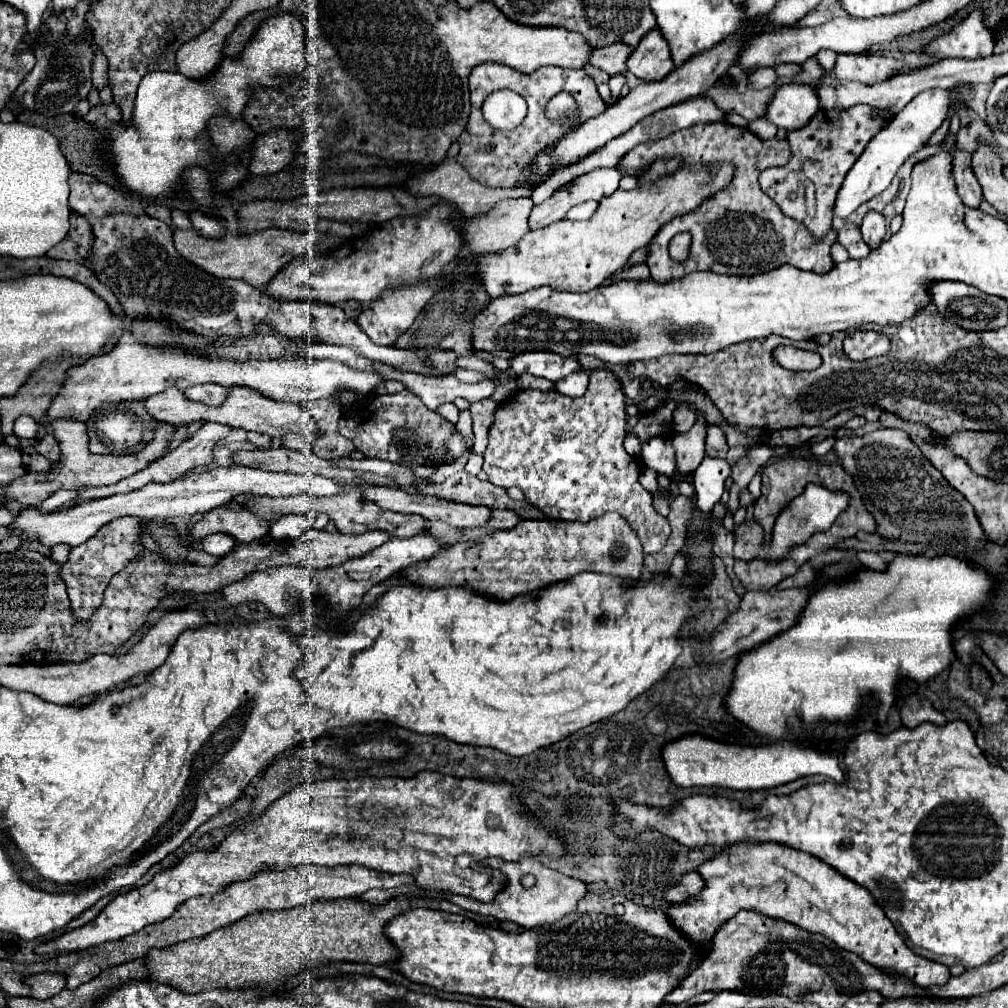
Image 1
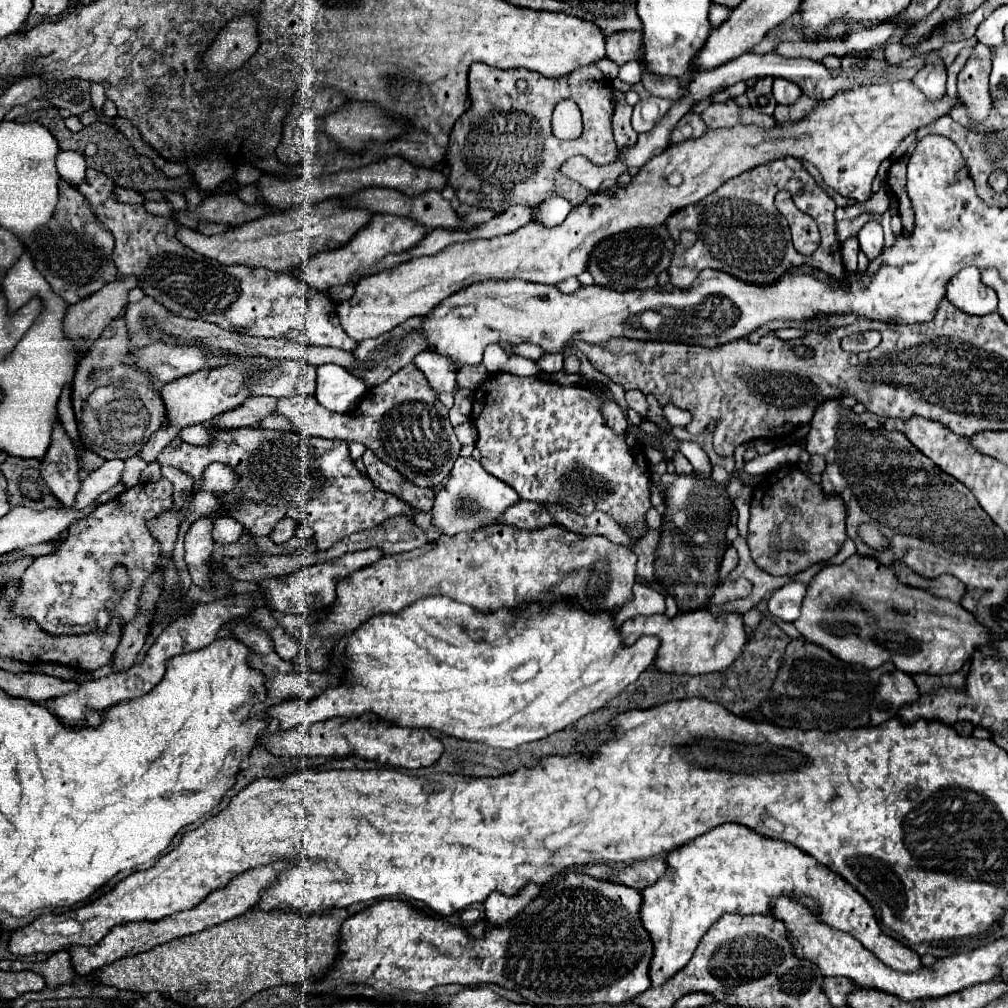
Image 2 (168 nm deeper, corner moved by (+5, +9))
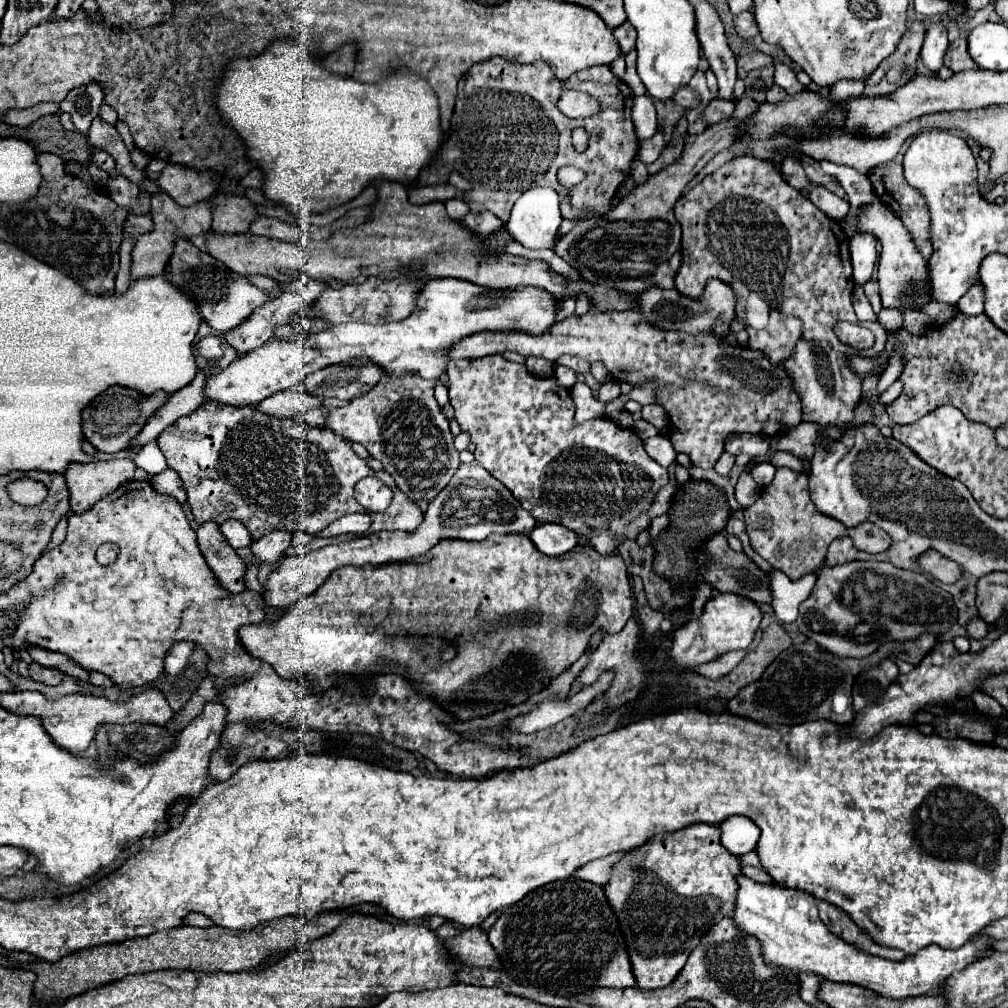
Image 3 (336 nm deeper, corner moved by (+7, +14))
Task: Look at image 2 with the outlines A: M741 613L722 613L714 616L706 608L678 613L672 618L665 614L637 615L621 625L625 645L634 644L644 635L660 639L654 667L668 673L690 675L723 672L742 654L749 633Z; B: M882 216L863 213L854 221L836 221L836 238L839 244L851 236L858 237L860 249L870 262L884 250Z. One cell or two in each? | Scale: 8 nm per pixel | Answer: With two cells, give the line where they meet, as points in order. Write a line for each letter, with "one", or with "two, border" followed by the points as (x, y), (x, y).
A: one
B: two, border (879, 221), (873, 218), (869, 219), (858, 230), (856, 235)

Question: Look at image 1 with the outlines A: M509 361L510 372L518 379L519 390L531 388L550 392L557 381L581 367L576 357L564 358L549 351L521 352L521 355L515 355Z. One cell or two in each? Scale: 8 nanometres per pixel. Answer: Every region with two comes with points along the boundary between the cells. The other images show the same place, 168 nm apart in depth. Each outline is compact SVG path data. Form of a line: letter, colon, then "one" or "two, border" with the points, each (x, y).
A: two, border (516, 376), (528, 372), (554, 383)

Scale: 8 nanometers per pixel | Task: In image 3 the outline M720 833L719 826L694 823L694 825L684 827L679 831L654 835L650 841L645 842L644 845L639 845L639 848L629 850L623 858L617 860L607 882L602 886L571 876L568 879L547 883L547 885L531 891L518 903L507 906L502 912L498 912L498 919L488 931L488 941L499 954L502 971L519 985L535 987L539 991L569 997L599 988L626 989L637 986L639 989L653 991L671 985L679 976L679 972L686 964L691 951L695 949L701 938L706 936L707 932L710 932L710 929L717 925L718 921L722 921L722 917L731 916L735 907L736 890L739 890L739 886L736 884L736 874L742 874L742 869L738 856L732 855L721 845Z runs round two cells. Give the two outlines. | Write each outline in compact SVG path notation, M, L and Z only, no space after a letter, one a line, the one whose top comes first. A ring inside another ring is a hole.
M694 823L679 831L664 832L661 834L654 835L650 841L639 845L639 848L629 850L626 852L623 858L617 860L614 863L610 876L602 885L603 891L605 892L605 900L609 907L611 907L615 918L618 921L619 932L623 934L624 947L628 956L628 961L631 965L632 973L635 977L636 986L639 989L653 991L656 989L664 989L671 985L673 981L679 976L679 972L683 969L686 964L687 958L690 957L691 951L695 949L695 946L701 941L701 938L706 936L707 932L710 932L713 926L717 925L718 921L722 921L722 917L732 915L732 910L735 907L736 901L736 890L739 890L738 884L736 884L736 874L742 874L740 861L738 856L729 853L720 841L719 826L707 825L703 823Z
M571 876L568 879L547 883L547 885L543 885L543 887L531 891L531 893L523 897L518 903L507 906L502 912L498 912L498 919L489 928L488 941L491 943L491 946L495 948L497 954L499 954L502 971L506 973L511 980L522 986L535 987L535 989L539 991L546 991L558 996L569 997L573 997L578 993L587 993L590 990L599 988L626 989L636 987L635 977L632 973L630 962L628 961L626 947L624 947L623 934L619 932L618 921L616 920L611 907L609 907L607 900L605 900L605 892L603 891L602 886L575 879L574 876Z

